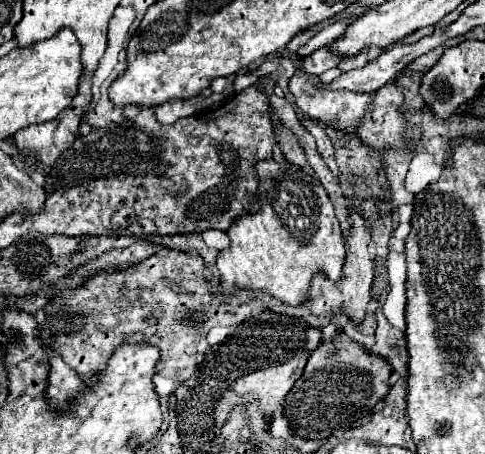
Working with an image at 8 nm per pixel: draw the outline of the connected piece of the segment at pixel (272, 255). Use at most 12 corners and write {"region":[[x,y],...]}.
{"region":[[255,164],[259,210],[233,220],[221,290],[307,300],[345,244],[309,168]]}

